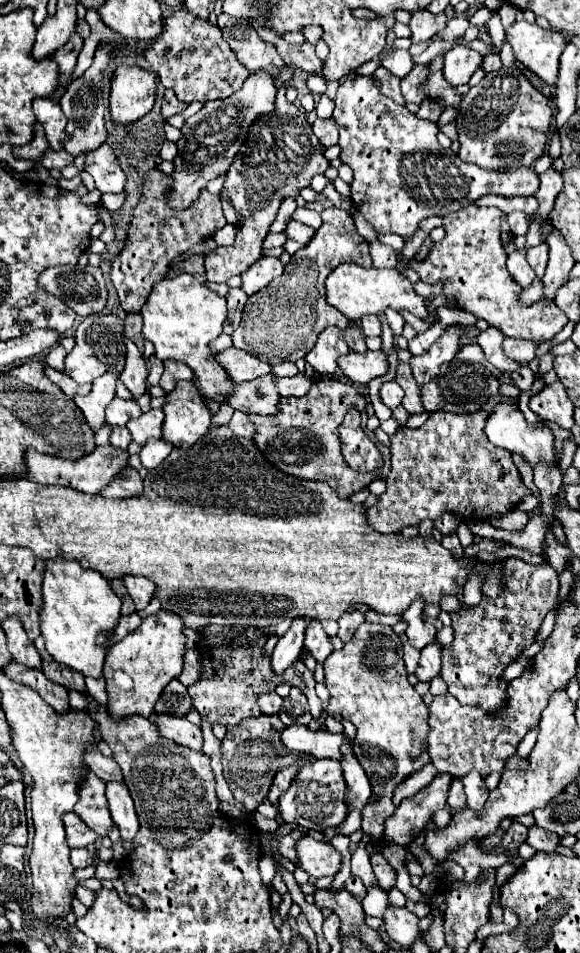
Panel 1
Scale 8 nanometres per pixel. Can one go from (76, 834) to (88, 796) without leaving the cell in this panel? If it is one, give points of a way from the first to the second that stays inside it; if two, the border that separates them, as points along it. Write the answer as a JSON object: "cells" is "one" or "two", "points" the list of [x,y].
{"cells":"two","points":[[74,811],[98,836]]}

